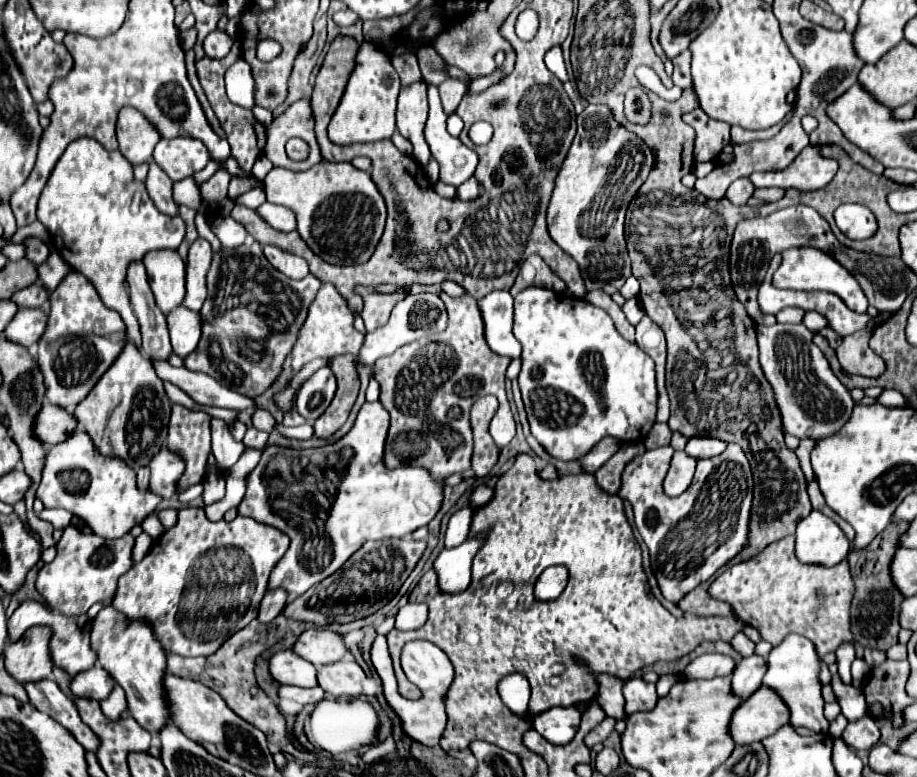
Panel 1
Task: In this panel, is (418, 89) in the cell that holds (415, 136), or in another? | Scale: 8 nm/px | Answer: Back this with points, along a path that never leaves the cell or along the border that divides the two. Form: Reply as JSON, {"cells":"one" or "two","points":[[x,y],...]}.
{"cells":"one","points":[[410,113]]}

